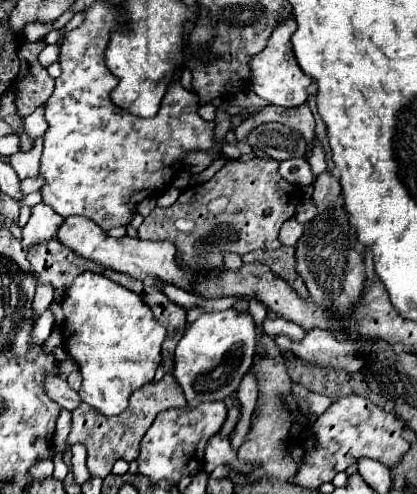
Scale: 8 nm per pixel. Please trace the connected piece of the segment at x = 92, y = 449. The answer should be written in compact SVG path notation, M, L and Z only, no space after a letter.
M166 374L158 382L148 382L146 386L138 388L130 396L128 408L118 416L104 416L98 414L92 406L86 406L84 402L72 412L72 430L68 434L68 446L84 444L87 452L87 468L92 477L106 478L111 472L114 462L118 458L124 458L126 462L136 460L138 456L138 442L142 434L152 426L154 418L166 410L166 408L186 408L186 398L178 382L172 374Z

